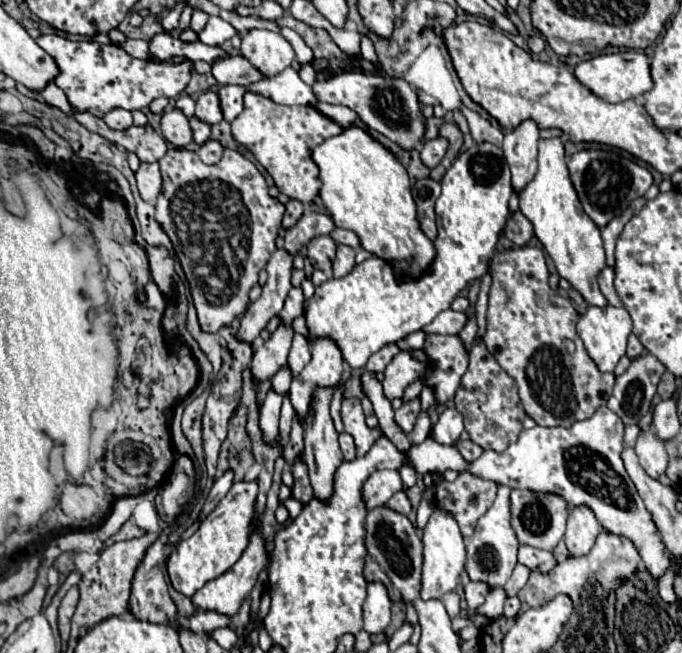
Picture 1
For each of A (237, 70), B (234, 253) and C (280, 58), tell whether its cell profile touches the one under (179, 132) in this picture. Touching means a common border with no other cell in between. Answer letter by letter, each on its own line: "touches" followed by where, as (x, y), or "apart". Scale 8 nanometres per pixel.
A: apart
B: touches (179, 147)
C: apart

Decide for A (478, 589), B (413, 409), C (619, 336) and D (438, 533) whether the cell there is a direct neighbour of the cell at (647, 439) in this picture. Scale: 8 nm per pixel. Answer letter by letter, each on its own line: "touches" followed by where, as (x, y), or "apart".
A: apart
B: apart
C: apart
D: apart

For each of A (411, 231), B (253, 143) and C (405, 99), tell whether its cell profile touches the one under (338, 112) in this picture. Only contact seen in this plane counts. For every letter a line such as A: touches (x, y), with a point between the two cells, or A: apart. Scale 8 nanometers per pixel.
A: touches (356, 125)
B: touches (329, 117)
C: touches (345, 107)

